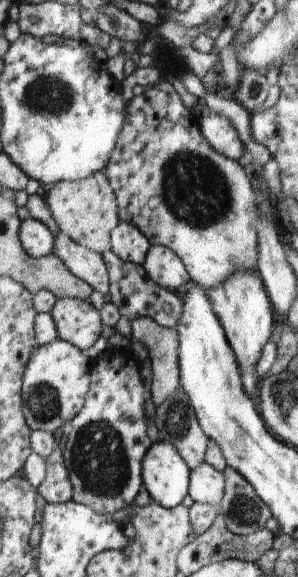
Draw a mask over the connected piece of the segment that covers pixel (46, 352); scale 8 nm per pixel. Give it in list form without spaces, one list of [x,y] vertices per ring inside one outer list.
[[[58,339],[32,350],[22,376],[22,413],[31,430],[53,433],[66,421],[74,419],[84,407],[90,387],[93,360],[68,341]]]

